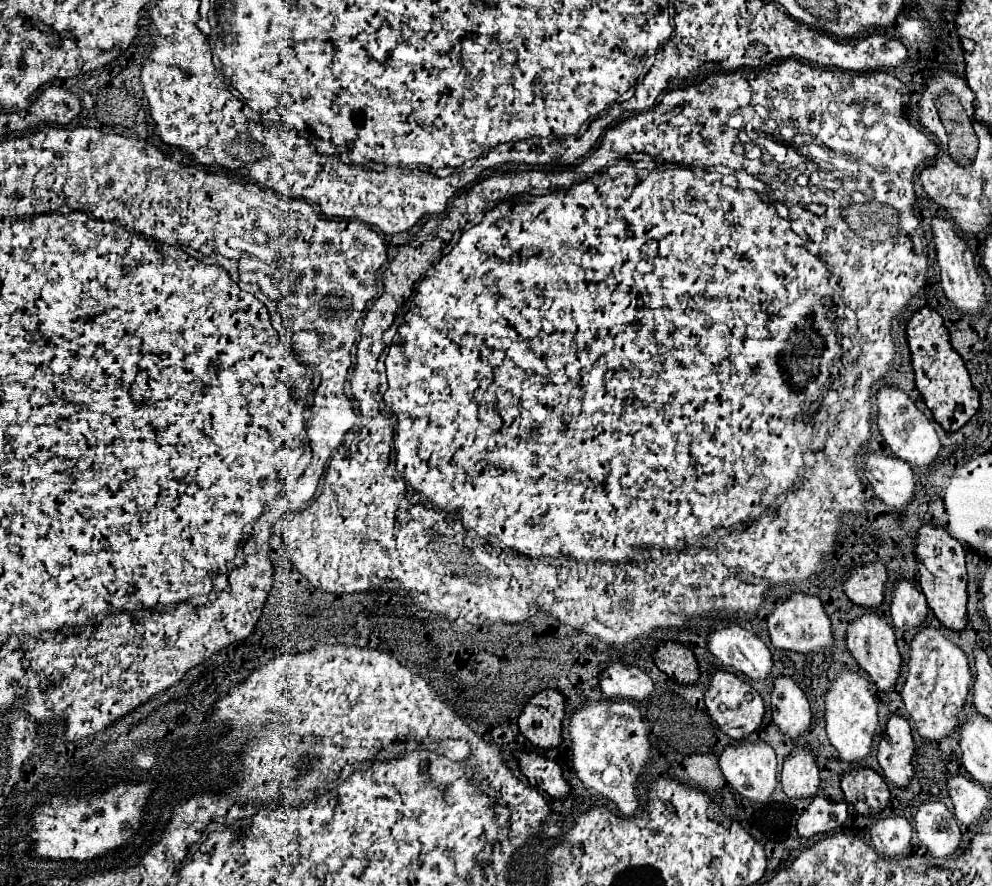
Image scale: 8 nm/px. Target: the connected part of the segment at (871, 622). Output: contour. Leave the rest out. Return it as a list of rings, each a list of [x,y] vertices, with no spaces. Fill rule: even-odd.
[[[867,613],[867,615],[855,619],[853,623],[849,623],[849,627],[845,631],[845,643],[847,643],[847,649],[853,655],[853,659],[859,663],[859,667],[869,673],[869,677],[873,679],[877,689],[889,691],[891,687],[895,687],[899,667],[901,667],[901,655],[897,651],[893,627],[887,625],[885,619],[881,619],[875,613]]]

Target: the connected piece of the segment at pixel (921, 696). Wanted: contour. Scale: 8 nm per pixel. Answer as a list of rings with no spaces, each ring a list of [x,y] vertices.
[[[923,627],[909,645],[909,671],[899,693],[921,737],[929,741],[939,741],[941,737],[957,731],[963,717],[963,705],[971,685],[967,657],[951,639],[945,637],[943,631],[935,627]]]

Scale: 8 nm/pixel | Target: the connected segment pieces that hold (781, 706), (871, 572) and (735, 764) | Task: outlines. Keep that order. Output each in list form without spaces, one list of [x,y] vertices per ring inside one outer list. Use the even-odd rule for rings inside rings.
[[[775,677],[771,689],[771,709],[773,723],[791,739],[797,741],[797,737],[809,729],[811,709],[807,697],[791,677]]]
[[[863,563],[843,579],[845,595],[863,607],[877,607],[883,601],[887,569],[881,563]]]
[[[765,741],[729,743],[723,749],[723,753],[719,755],[719,769],[723,771],[727,783],[739,795],[743,795],[751,801],[767,801],[775,789],[775,783],[777,783],[777,757],[775,757],[775,751]]]

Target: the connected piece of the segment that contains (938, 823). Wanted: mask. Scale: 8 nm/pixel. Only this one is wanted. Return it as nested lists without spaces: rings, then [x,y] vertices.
[[[927,801],[919,805],[915,813],[915,831],[935,859],[947,859],[959,851],[959,823],[941,801]]]

